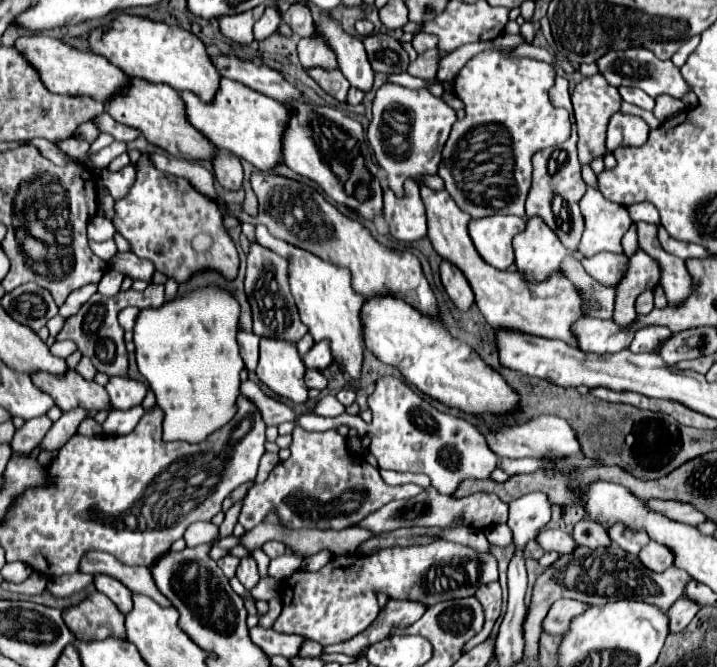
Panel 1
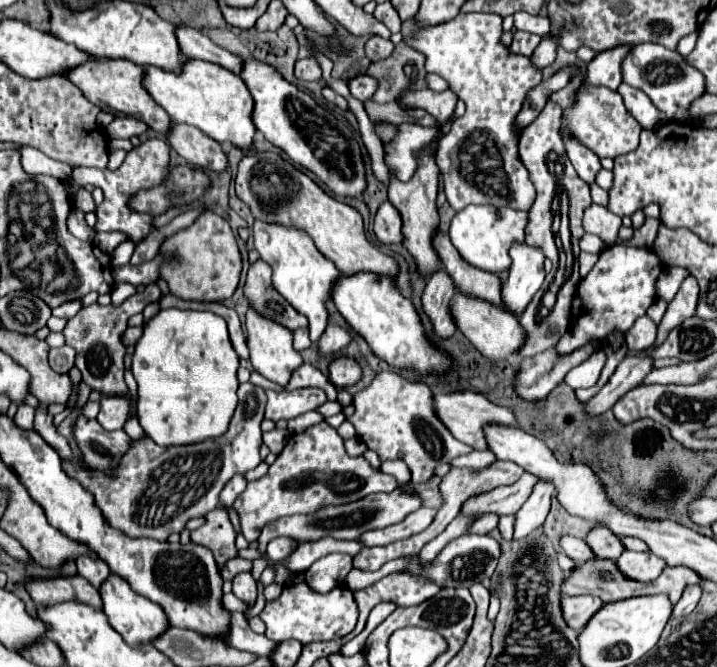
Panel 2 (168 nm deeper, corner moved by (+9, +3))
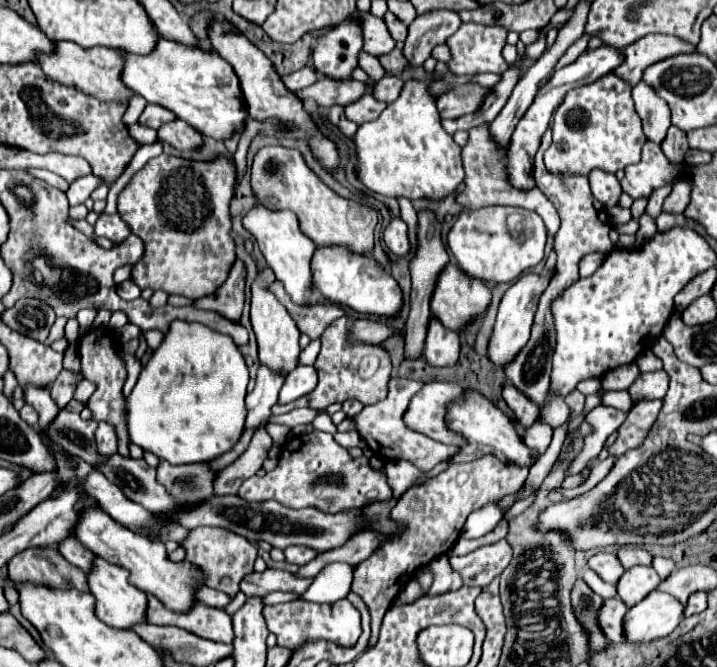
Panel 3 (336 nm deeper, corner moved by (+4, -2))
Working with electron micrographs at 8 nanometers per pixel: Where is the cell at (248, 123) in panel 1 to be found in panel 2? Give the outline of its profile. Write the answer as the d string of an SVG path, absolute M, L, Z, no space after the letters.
M188 61L180 75L160 71L156 67L146 69L144 87L152 95L152 99L170 115L172 123L184 123L198 127L202 133L206 133L210 139L224 143L230 141L238 149L250 149L254 143L254 99L246 87L246 83L230 75L224 67L218 67L214 63L206 61Z

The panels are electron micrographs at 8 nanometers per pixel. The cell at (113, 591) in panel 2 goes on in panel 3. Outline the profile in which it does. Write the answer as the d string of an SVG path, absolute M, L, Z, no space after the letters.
M99 556L93 558L93 566L87 572L89 590L95 596L95 614L99 620L103 620L105 624L111 624L115 628L131 628L131 624L145 622L143 612L147 612L147 596L145 596L145 592L141 592L139 588L129 584L127 574L129 572L125 568L121 568L117 564L109 564L109 562L101 560Z

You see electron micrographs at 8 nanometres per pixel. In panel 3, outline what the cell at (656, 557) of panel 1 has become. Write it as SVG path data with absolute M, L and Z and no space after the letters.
M631 568L621 576L617 584L617 594L627 608L633 608L651 590L655 590L659 582L661 580L653 568Z

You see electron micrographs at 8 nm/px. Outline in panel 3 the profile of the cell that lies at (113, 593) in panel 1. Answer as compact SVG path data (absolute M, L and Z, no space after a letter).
M71 536L67 540L61 540L59 542L59 552L63 554L65 560L69 560L73 566L81 568L83 572L89 572L91 570L93 554L75 536Z

